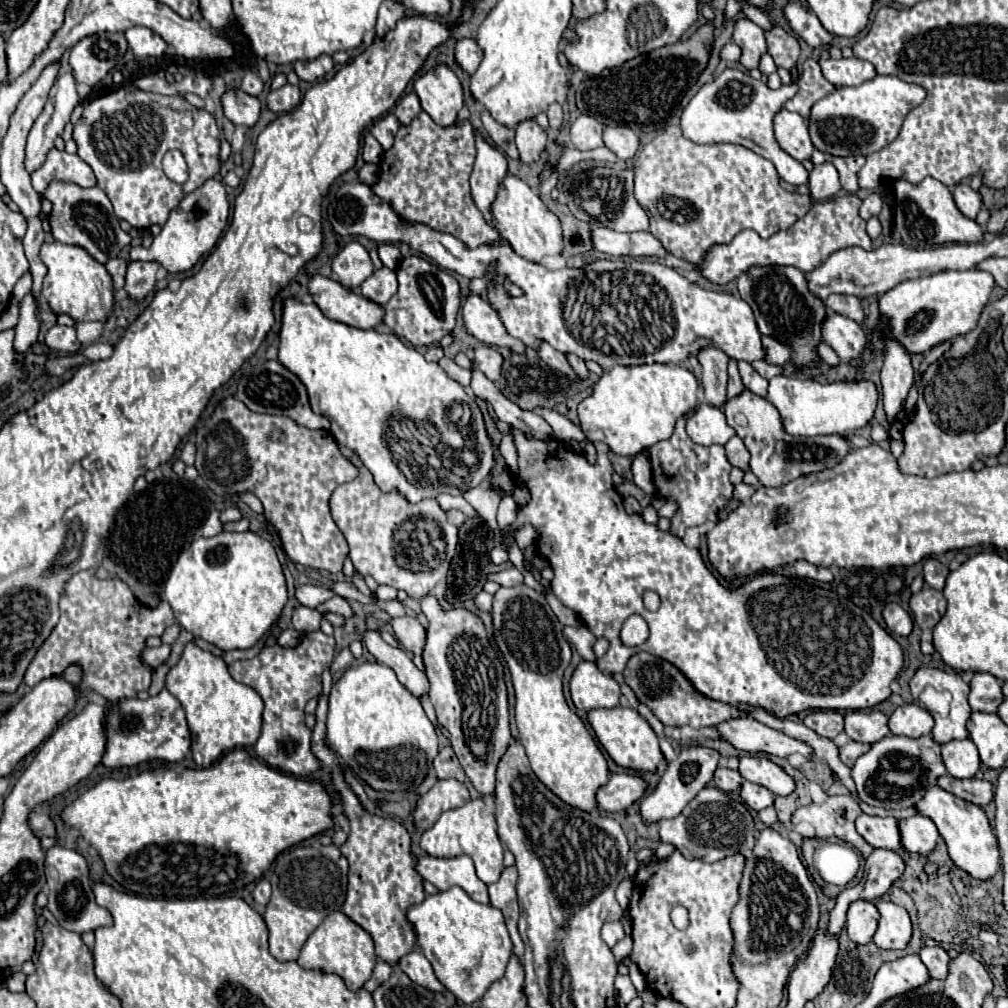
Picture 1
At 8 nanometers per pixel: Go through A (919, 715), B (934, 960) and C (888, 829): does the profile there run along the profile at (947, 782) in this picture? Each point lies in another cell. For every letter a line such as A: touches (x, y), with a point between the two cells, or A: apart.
A: apart
B: apart
C: apart

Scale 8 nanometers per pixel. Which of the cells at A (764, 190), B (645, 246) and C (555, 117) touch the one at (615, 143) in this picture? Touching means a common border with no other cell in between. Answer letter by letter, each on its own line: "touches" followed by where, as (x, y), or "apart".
A: touches (638, 151)
B: apart
C: apart

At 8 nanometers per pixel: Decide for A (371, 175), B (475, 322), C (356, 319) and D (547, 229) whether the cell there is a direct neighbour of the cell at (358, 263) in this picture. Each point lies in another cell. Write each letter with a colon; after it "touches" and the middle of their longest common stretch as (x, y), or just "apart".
A: apart
B: apart
C: touches (344, 284)
D: apart

